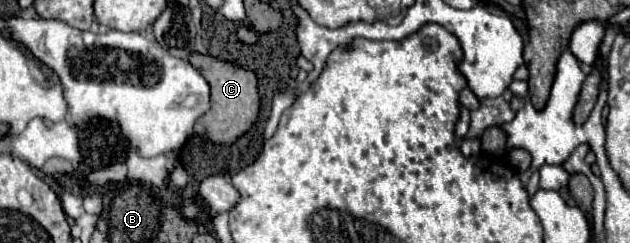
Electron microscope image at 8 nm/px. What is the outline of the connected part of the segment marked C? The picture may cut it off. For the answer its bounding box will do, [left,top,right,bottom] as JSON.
[189,54,259,146]

